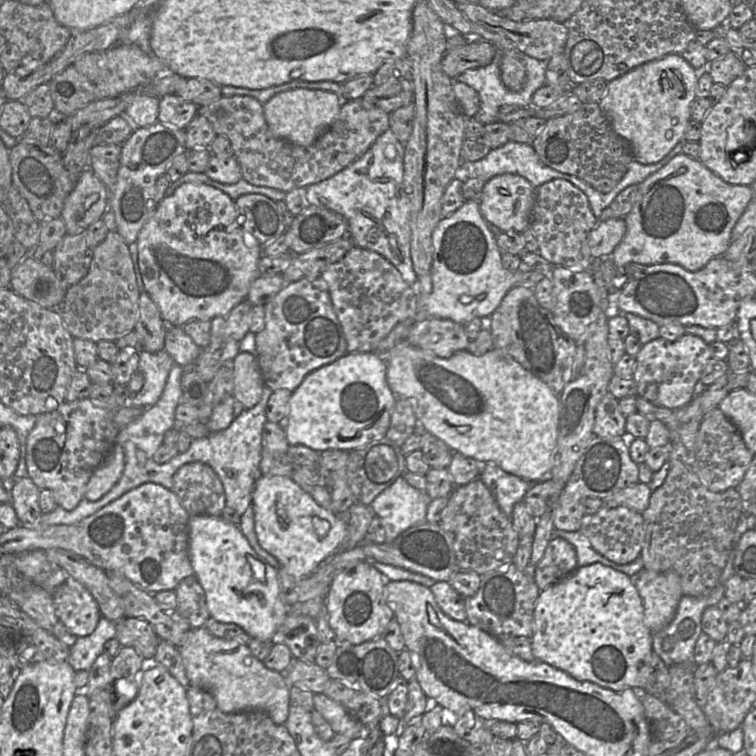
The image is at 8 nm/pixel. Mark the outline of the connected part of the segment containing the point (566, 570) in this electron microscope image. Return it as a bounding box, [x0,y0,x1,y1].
[532,537,578,590]

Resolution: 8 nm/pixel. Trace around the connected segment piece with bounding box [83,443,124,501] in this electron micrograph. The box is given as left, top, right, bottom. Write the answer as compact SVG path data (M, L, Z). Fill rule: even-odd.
M115 443L104 462L89 479L83 498L89 501L99 500L119 481L123 469L124 451L118 443Z

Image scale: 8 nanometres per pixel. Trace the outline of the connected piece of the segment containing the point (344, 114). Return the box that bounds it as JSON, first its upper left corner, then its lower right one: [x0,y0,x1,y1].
[197,96,390,193]

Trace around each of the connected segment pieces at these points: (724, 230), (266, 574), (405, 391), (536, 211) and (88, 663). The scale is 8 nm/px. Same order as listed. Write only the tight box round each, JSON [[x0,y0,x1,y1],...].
[[611,153,752,272],[188,516,287,643],[383,340,560,483],[530,179,600,271],[67,617,116,672]]

